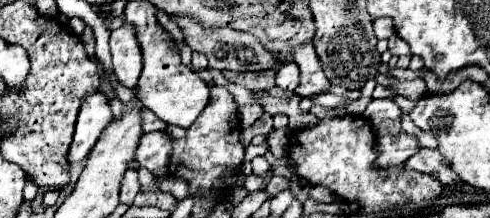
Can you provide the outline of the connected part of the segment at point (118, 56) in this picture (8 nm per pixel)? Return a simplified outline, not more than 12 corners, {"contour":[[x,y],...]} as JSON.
{"contour":[[130,25],[112,31],[110,53],[118,83],[136,89],[142,53]]}

